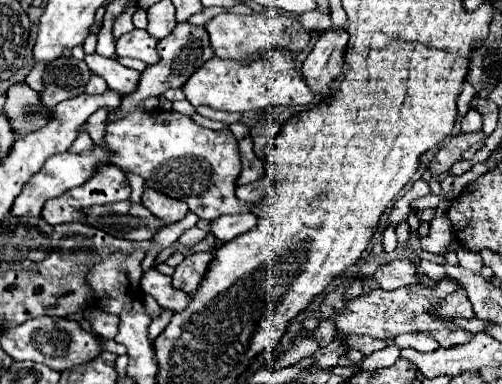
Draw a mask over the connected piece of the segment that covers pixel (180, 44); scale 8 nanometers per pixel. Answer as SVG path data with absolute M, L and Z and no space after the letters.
M187 22L177 24L175 30L167 38L159 40L157 52L161 56L159 64L147 66L141 72L141 78L139 78L139 84L137 84L135 92L131 92L127 96L121 96L119 112L135 112L135 108L143 108L143 102L149 96L161 96L169 88L181 88L189 80L189 76L197 68L201 68L201 64L205 64L209 58L213 58L213 50L209 46L209 36L207 36L205 28L197 28L197 26L191 26Z

